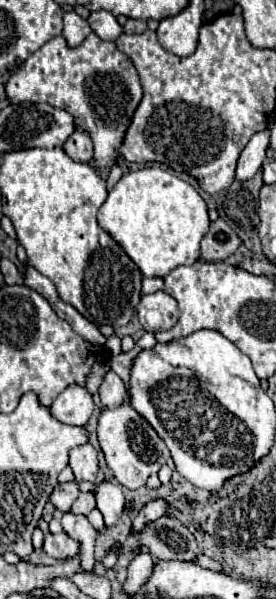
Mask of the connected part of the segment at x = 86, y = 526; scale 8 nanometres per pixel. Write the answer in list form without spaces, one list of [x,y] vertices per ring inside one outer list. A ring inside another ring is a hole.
[[[63,513],[61,519],[63,531],[77,539],[81,543],[81,569],[83,573],[93,573],[95,567],[95,557],[93,557],[93,545],[95,545],[95,529],[89,523],[89,519],[85,515],[75,515],[75,513]]]

